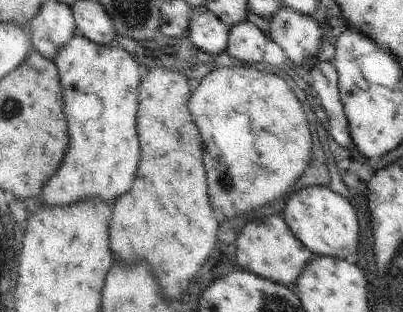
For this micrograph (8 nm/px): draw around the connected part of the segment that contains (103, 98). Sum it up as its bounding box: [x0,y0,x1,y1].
[39,33,143,207]

